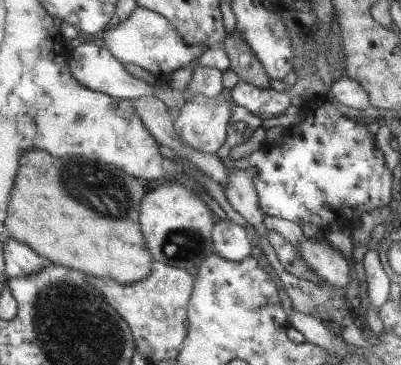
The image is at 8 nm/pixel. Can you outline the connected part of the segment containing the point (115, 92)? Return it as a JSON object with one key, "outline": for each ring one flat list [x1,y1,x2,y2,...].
{"outline":[[92,42,79,44,69,53,70,74,82,87,90,91,97,91,113,98,131,100,140,96,154,96,158,87,152,87,140,79,134,79,126,73,124,67,104,47,96,46]]}

